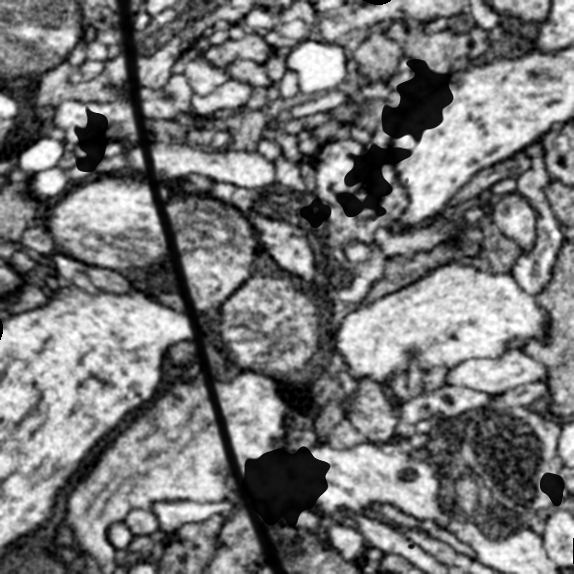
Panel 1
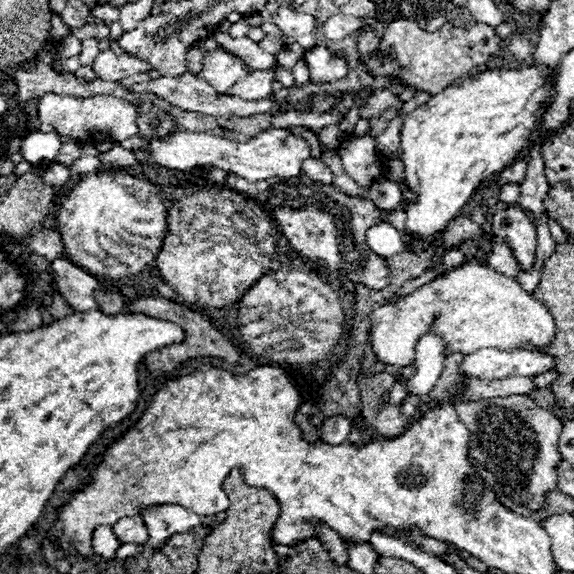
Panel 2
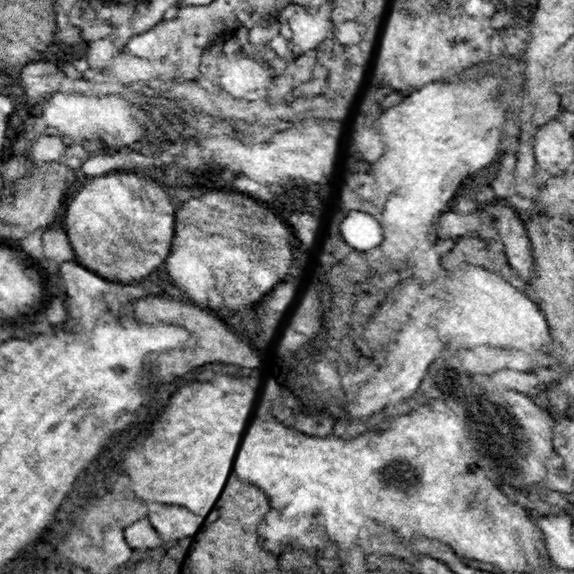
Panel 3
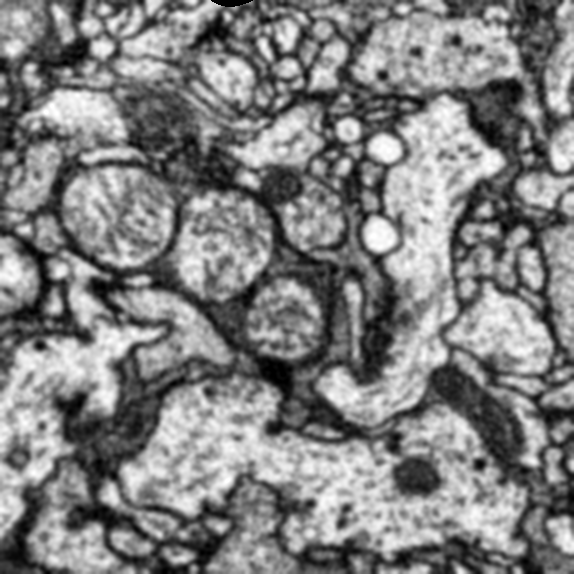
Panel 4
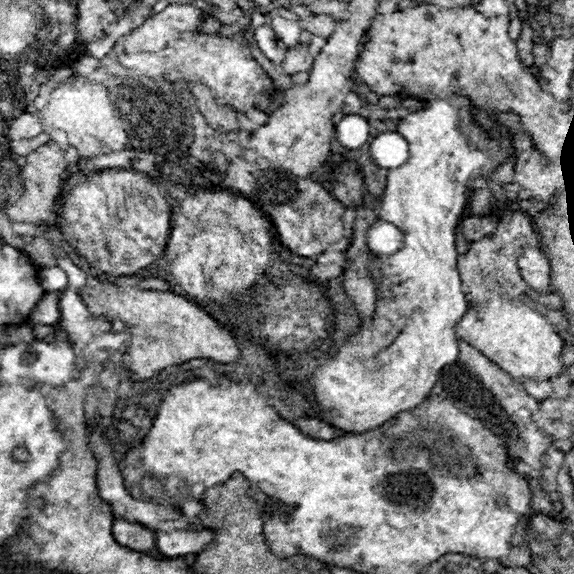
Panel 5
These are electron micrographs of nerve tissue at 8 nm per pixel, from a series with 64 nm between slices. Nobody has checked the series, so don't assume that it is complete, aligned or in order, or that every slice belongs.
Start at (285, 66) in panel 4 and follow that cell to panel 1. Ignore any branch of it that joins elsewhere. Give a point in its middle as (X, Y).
(232, 96)

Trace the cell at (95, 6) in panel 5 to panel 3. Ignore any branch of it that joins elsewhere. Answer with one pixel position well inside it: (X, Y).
(99, 31)

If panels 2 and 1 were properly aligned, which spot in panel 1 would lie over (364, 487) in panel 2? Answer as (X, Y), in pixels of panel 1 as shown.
(359, 485)

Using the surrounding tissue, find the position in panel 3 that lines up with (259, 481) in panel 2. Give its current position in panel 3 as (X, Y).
(250, 478)

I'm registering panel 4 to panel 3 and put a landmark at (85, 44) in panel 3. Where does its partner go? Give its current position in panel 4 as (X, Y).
(81, 43)

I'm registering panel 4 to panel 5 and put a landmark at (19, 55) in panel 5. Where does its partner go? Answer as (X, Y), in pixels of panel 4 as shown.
(21, 55)

